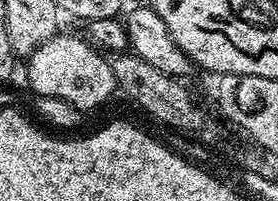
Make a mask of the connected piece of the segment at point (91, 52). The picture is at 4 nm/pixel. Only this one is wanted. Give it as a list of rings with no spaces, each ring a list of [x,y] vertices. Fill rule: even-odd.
[[[56,33],[27,56],[25,79],[37,97],[59,98],[82,113],[96,109],[115,95],[113,64],[92,43],[77,35]]]

